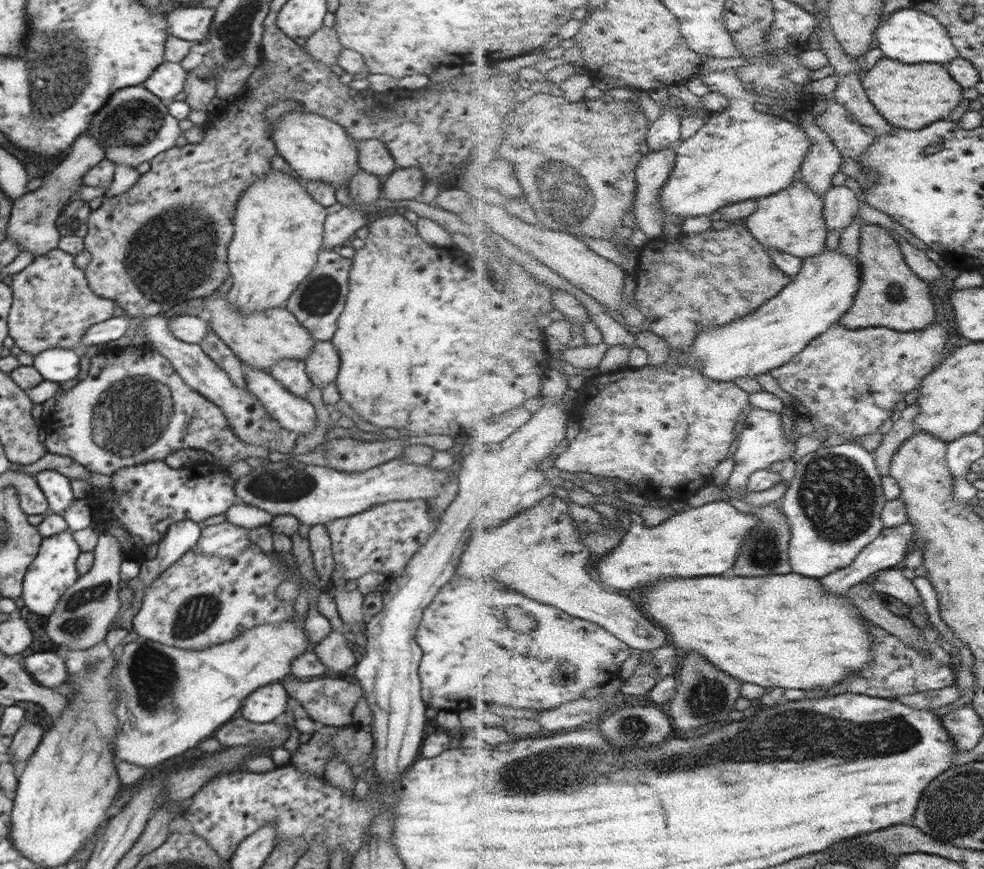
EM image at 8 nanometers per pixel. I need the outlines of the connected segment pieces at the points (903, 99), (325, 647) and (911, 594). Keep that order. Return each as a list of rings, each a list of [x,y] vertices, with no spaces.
[[[884,58],[862,80],[872,102],[892,124],[915,131],[948,118],[948,114],[952,114],[962,102],[961,84],[940,63],[908,64],[894,58]]]
[[[334,629],[315,646],[313,652],[327,668],[327,672],[342,672],[356,664],[351,645],[341,631]]]
[[[902,567],[881,571],[874,585],[878,592],[900,599],[910,608],[922,605],[918,586],[902,572]]]

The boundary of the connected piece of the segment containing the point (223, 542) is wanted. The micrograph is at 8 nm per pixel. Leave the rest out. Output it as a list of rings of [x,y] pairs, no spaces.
[[[226,520],[202,529],[196,546],[207,555],[231,557],[254,548],[255,544],[247,535],[250,531]]]

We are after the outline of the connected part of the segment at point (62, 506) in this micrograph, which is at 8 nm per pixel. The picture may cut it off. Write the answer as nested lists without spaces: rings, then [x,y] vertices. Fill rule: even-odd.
[[[43,470],[34,477],[46,495],[49,513],[62,515],[66,512],[66,508],[76,500],[67,476],[55,470]]]

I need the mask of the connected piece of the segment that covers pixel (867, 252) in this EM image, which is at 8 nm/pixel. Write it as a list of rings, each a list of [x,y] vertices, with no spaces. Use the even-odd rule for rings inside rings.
[[[863,222],[858,259],[863,272],[862,287],[856,306],[841,320],[844,326],[851,329],[888,327],[912,332],[924,330],[924,326],[936,321],[936,308],[928,292],[928,283],[918,278],[918,273],[906,261],[901,244],[890,230]]]

